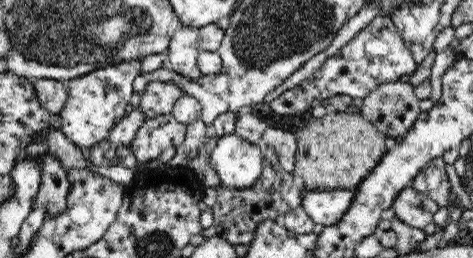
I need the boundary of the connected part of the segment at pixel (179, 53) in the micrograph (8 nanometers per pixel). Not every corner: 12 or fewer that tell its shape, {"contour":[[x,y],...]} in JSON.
{"contour":[[182,26],[172,35],[173,70],[189,79],[202,76],[198,28]]}

